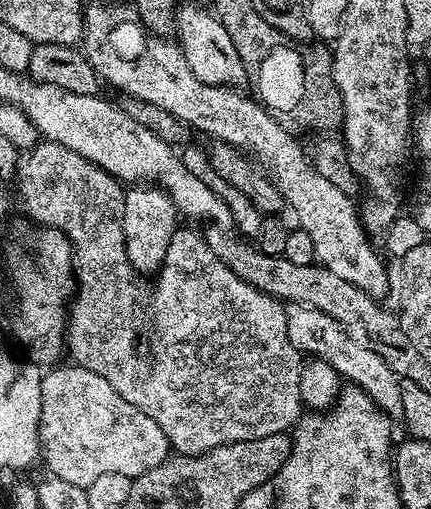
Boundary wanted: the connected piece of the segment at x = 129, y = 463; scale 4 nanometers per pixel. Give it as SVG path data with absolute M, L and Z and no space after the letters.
M77 366L62 367L51 367L43 375L40 388L39 442L41 459L46 460L45 471L49 475L64 478L64 482L72 482L72 486L85 489L103 474L119 472L137 478L165 462L172 452L168 438L164 430L144 414L144 410L132 402L124 402L124 398L120 398L120 394L116 394L100 374L92 374L92 370Z

